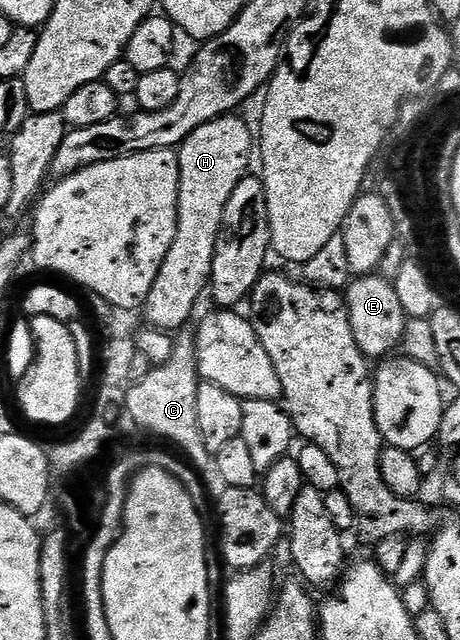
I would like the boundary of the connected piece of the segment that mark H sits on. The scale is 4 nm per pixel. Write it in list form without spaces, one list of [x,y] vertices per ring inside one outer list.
[[[234,113],[221,115],[219,119],[200,125],[177,148],[180,179],[176,237],[150,286],[148,297],[142,301],[142,319],[147,326],[171,333],[181,330],[180,327],[191,317],[196,301],[209,286],[224,205],[231,199],[239,181],[245,178],[250,150],[256,147],[249,125],[238,117]]]

